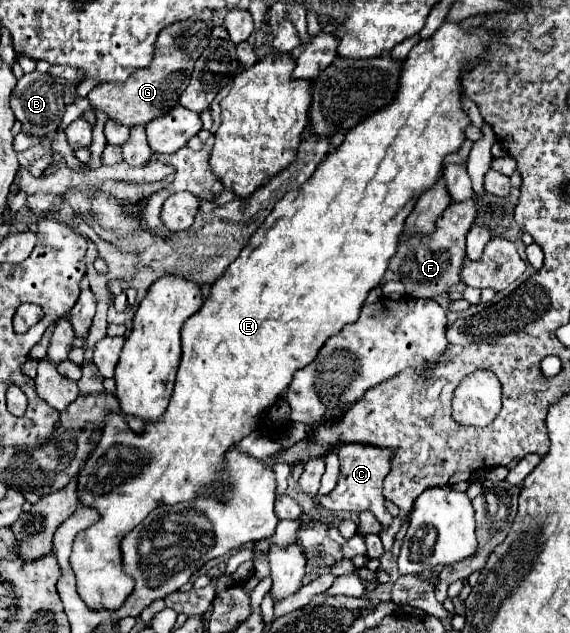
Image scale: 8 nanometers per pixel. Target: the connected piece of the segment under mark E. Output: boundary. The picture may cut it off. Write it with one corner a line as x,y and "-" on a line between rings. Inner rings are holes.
445,21
431,39
419,41
411,49
409,57
403,61
403,71
401,71
401,79
399,79
399,93
397,93
395,101
389,107
373,113
371,119
367,119
367,121
359,123
355,129
351,129
345,135
345,141
341,143
341,147
337,147
331,155
327,155
323,159
323,163
317,167
317,171
313,173
311,179
307,179
297,191
285,193
285,197
275,205
275,209
271,211
271,215
257,229
257,233
251,237
249,245
241,251
241,255
211,285
209,295
207,295
205,303
201,305
201,309
193,317
189,317
185,321
185,325
181,329
181,341
183,341
181,365
179,365
177,379
175,379
175,391
171,395
169,407
163,413
163,417
157,419
157,421
147,421
141,435
133,433
129,429
129,425
127,425
125,417
121,417
121,415
109,415
109,419
105,419
103,437
97,443
95,451
87,457
87,461
81,467
79,477
77,477
77,497
79,497
79,503
81,503
81,507
95,509
99,513
99,521
95,525
87,527
85,531
81,531
75,537
73,551
71,551
71,557
69,557
69,563
71,563
75,579
77,579
77,593
79,593
79,597
83,599
83,603
91,611
103,611
103,609
115,611
133,593
135,581
123,571
123,565
121,565
121,541
123,541
123,537
129,531
133,531
159,505
173,505
173,503
181,503
181,501
195,501
197,497
203,497
203,495
209,495
209,497
213,497
213,499
217,499
217,501
223,503
227,499
227,491
229,491
229,485
231,485
227,481
227,475
223,473
225,453
233,445
237,445
243,437
247,437
251,431
255,431
255,427
257,427
257,423
255,423
257,415
261,411
265,411
267,407
271,407
277,401
277,397
283,393
283,389
287,389
289,383
293,381
293,373
299,371
299,369
303,369
305,365
309,365
317,357
319,349
325,345
325,341
329,337
337,335
347,323
353,323
359,317
359,311
361,311
361,305
363,305
367,293
373,287
379,285
379,281
383,279
383,273
385,273
385,269
389,265
389,259
397,251
397,239
403,233
403,223
405,223
407,215
413,211
419,195
425,189
429,189
437,181
437,177
441,177
445,155
457,151
461,147
461,141
465,141
463,129
469,125
469,119
467,119
465,111
461,109
461,73
463,73
463,69
469,69
469,65
473,61
479,61
485,55
487,43
493,37
495,35
491,31
485,31
485,29
465,31
461,27
461,23
449,23
449,21

